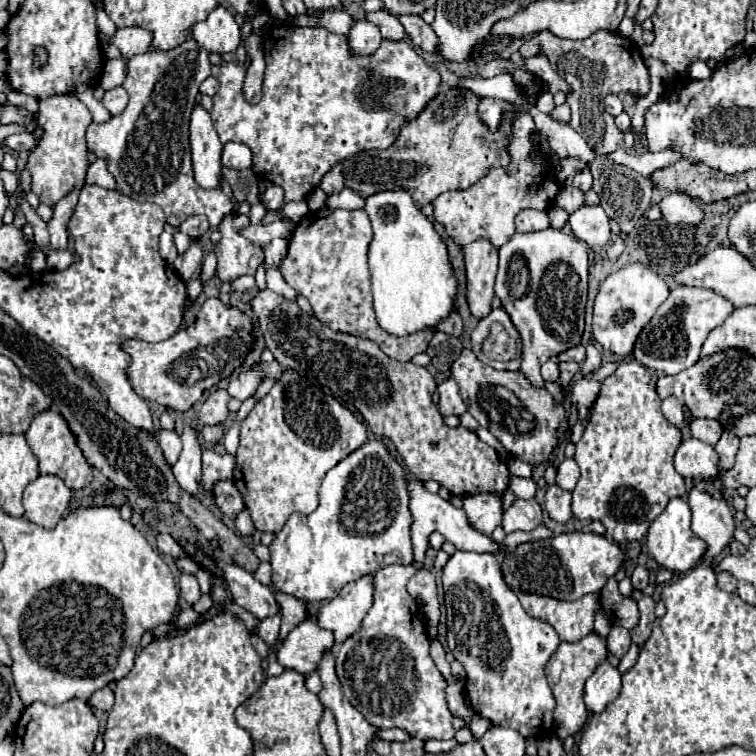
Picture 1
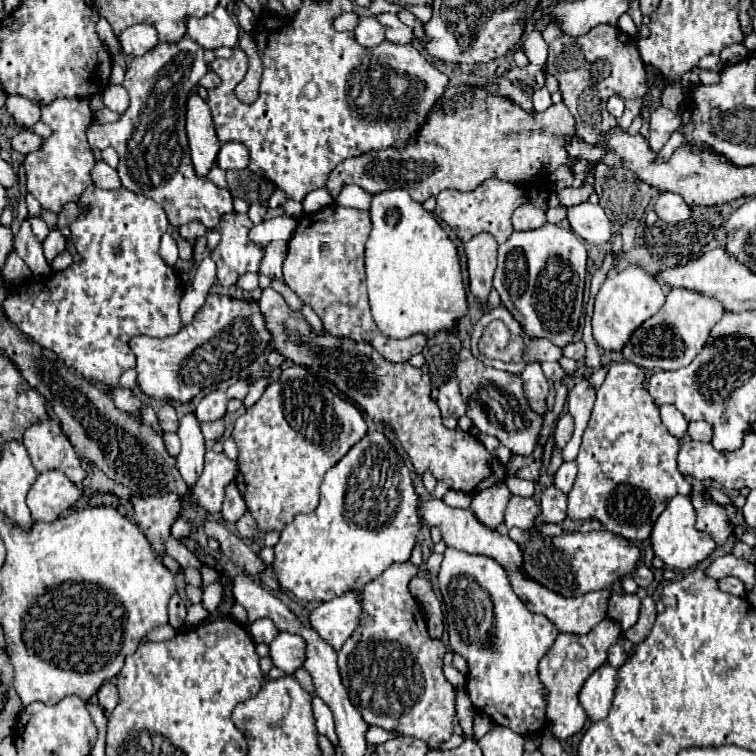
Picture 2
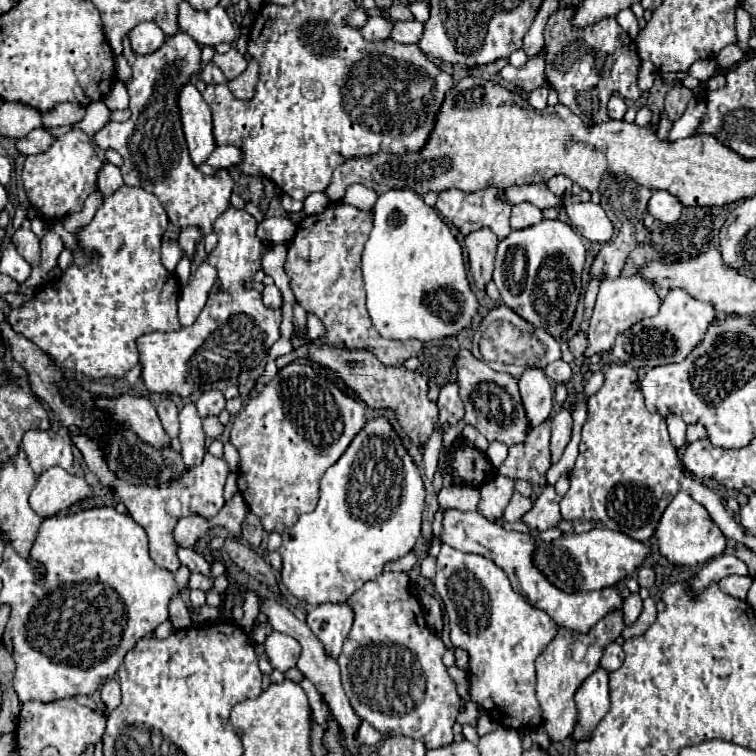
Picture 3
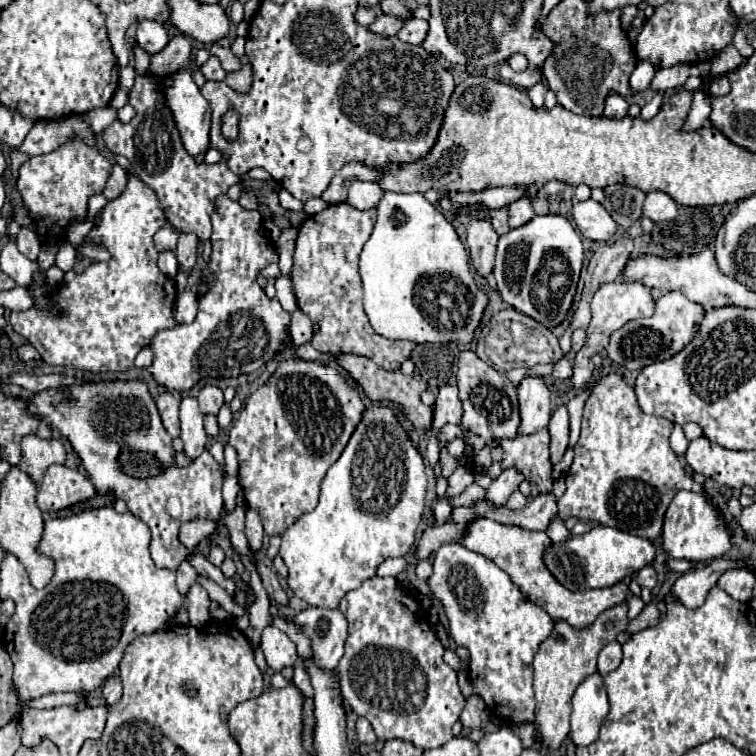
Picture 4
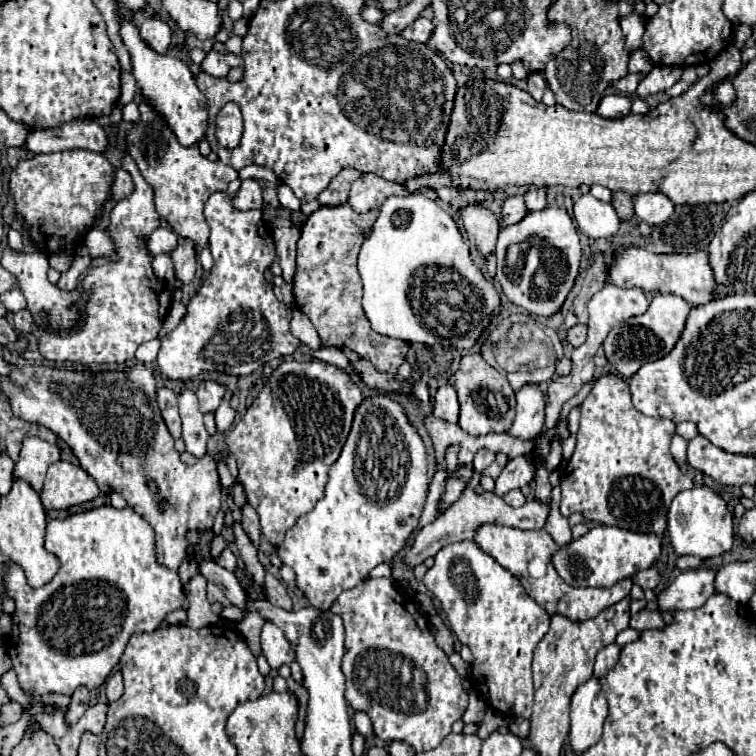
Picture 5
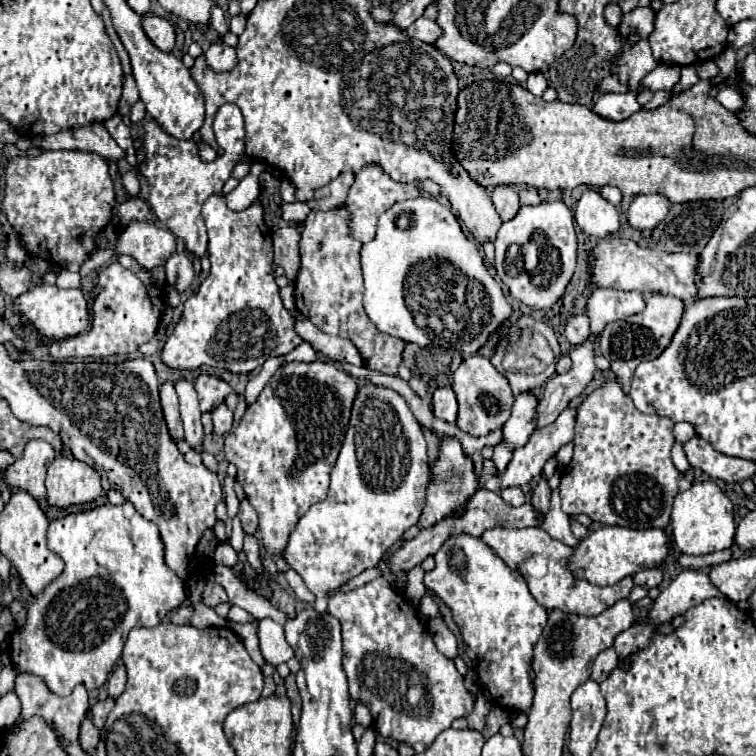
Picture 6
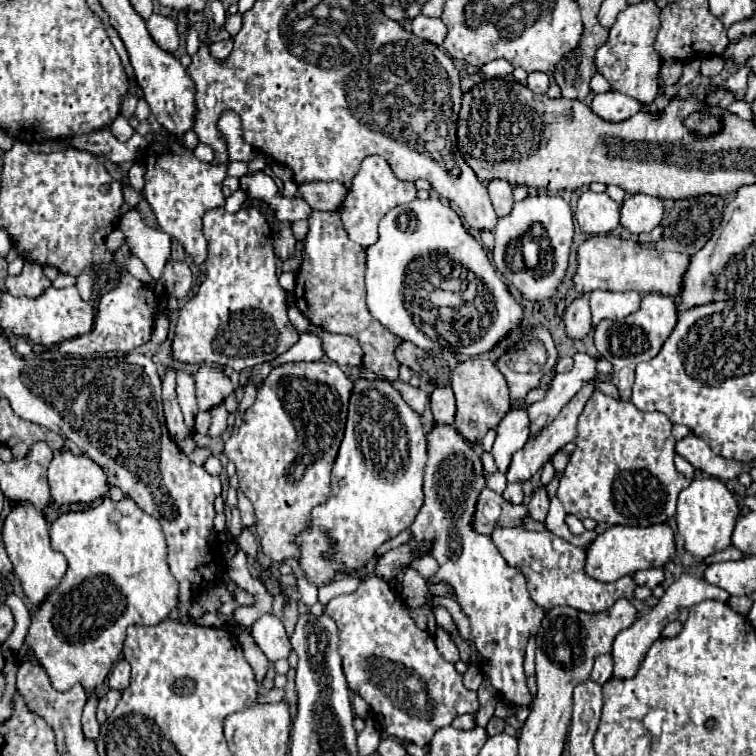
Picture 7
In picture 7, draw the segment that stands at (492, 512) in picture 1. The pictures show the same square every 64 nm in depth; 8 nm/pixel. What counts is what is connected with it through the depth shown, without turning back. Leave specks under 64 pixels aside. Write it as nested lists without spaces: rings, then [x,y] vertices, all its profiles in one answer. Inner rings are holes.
[[[594,380],[588,382],[588,384],[562,408],[562,412],[556,416],[556,420],[552,420],[552,424],[548,424],[538,436],[532,436],[532,438],[526,442],[526,446],[514,454],[512,464],[510,464],[510,470],[506,472],[506,480],[508,480],[510,484],[512,484],[512,482],[520,482],[520,484],[522,484],[522,482],[530,480],[536,472],[540,472],[540,468],[542,468],[548,460],[552,460],[552,456],[554,456],[564,444],[568,444],[568,442],[572,442],[572,440],[576,438],[576,422],[578,422],[578,416],[580,416],[584,404],[588,402],[588,398],[592,396],[592,392],[594,392]]]

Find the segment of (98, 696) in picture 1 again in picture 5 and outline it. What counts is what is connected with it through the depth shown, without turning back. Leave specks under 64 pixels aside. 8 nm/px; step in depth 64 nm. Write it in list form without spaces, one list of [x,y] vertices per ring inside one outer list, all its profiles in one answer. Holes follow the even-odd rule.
[[[116,670],[106,680],[106,698],[108,698],[108,702],[116,702],[122,696],[122,690],[124,690],[122,688],[122,674]]]

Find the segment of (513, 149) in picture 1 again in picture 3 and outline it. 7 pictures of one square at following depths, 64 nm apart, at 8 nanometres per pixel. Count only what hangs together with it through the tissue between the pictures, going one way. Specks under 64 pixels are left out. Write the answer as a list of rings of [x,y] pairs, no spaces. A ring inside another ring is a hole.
[[[488,186],[484,190],[466,194],[466,192],[442,192],[438,194],[436,210],[450,222],[454,224],[462,236],[468,236],[470,232],[476,232],[478,228],[490,228],[498,240],[504,240],[510,234],[510,210],[512,206],[500,198],[504,188]]]

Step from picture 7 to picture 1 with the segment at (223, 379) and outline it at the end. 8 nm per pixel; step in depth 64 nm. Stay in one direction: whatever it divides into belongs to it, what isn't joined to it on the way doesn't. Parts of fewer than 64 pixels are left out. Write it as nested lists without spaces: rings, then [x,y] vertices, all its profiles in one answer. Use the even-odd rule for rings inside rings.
[[[216,390],[212,392],[206,402],[202,404],[200,410],[200,424],[224,424],[228,418],[228,392],[226,390]]]

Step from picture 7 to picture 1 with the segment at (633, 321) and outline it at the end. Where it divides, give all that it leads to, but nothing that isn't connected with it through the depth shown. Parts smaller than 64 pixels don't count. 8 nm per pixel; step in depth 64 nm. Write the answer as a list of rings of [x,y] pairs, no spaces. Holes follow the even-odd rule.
[[[678,286],[670,292],[654,318],[644,326],[644,332],[640,334],[640,340],[636,342],[636,348],[632,352],[632,358],[636,358],[650,370],[674,376],[698,362],[700,348],[708,334],[714,328],[722,326],[734,310],[734,304],[716,294],[714,290]]]

